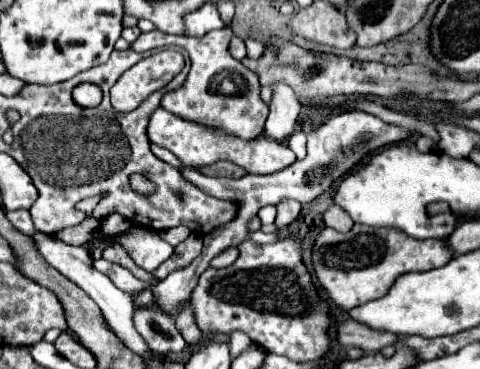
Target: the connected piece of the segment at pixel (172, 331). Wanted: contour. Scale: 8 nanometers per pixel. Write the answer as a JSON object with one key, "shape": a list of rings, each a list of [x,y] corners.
{"shape":[[[136,309],[134,325],[156,353],[186,353],[188,345],[180,331],[174,327],[174,319],[160,309]]]}

